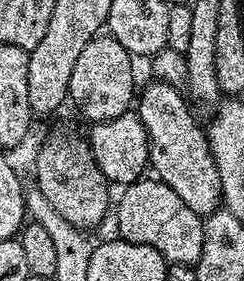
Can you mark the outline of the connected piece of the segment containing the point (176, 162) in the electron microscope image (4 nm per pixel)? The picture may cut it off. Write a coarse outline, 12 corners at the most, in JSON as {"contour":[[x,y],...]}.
{"contour":[[175,85],[134,106],[148,161],[201,216],[221,209],[208,135]]}

